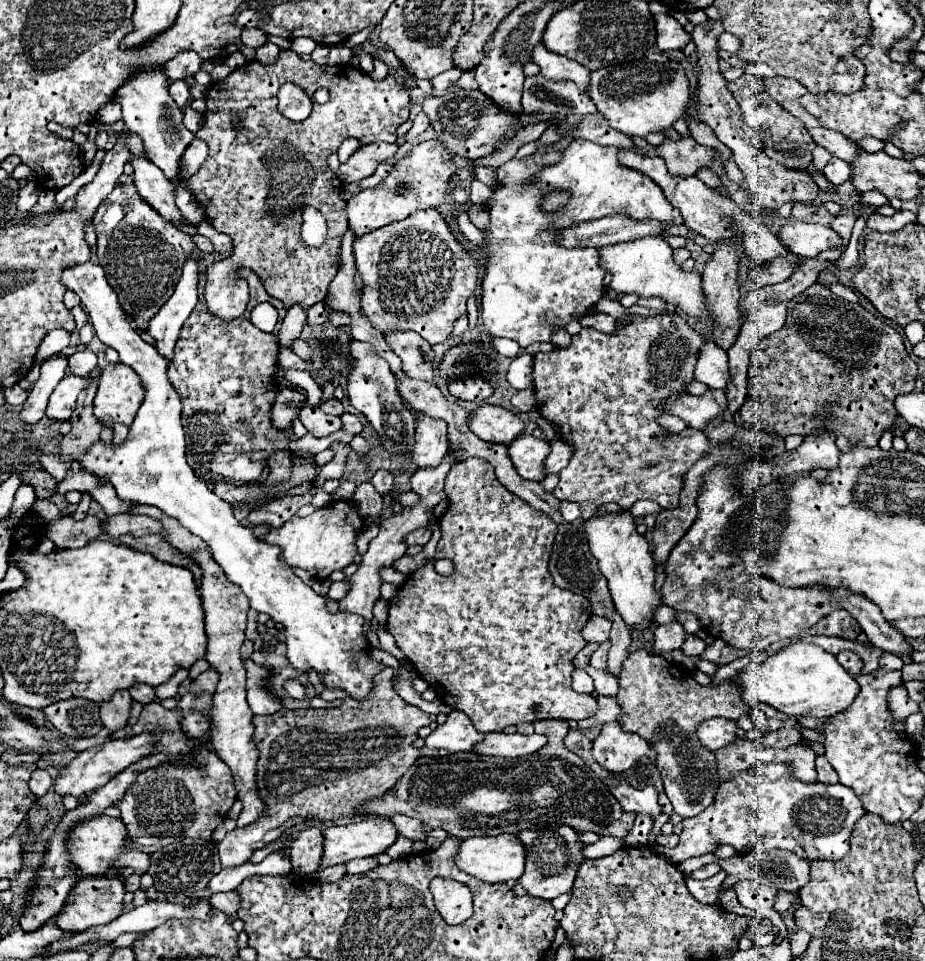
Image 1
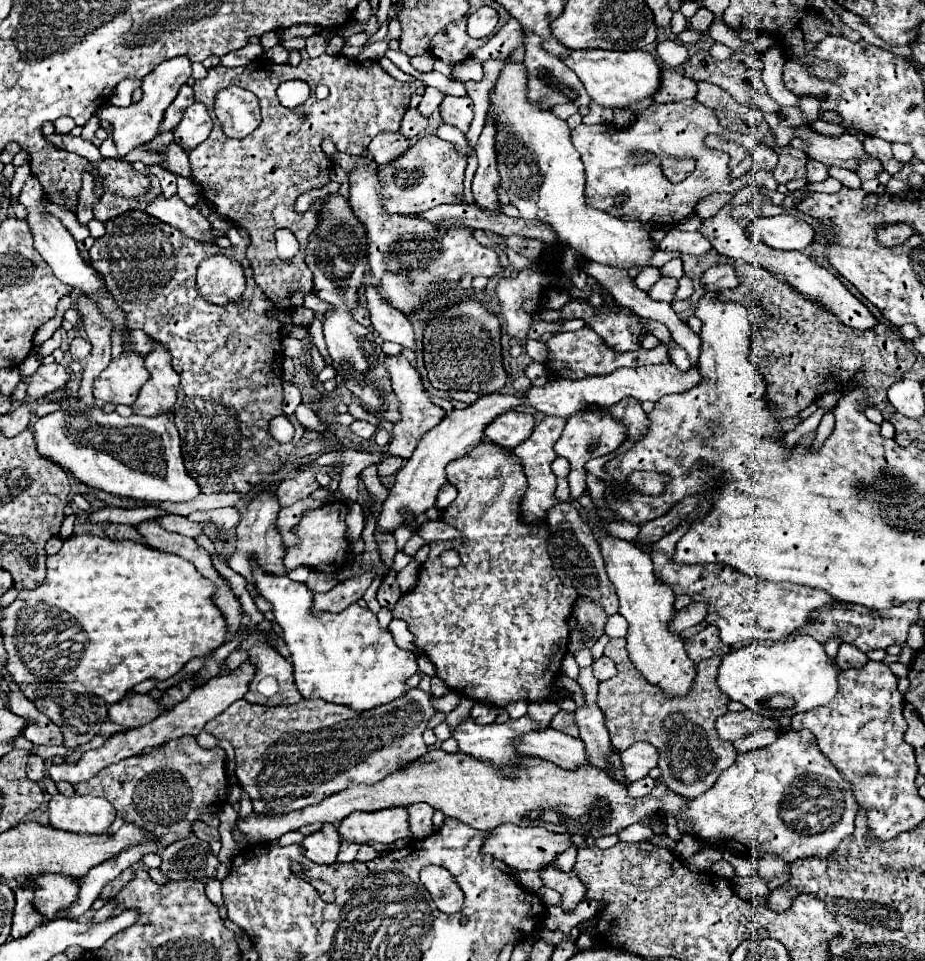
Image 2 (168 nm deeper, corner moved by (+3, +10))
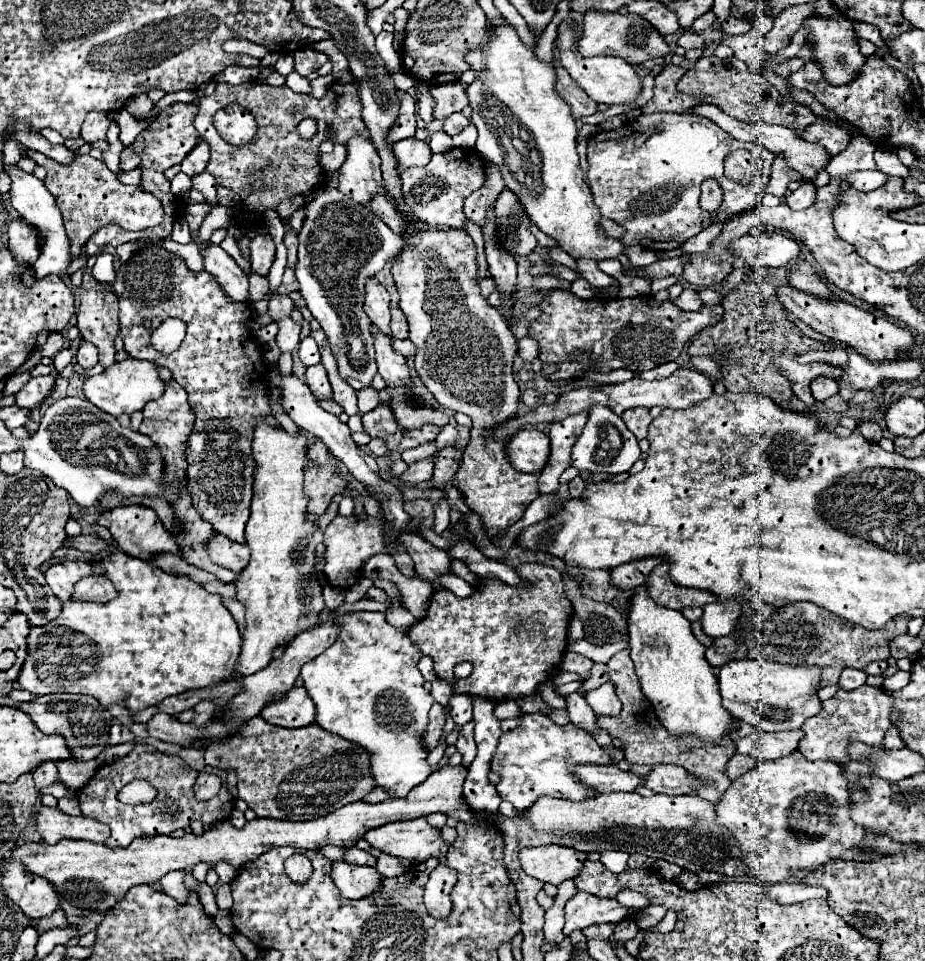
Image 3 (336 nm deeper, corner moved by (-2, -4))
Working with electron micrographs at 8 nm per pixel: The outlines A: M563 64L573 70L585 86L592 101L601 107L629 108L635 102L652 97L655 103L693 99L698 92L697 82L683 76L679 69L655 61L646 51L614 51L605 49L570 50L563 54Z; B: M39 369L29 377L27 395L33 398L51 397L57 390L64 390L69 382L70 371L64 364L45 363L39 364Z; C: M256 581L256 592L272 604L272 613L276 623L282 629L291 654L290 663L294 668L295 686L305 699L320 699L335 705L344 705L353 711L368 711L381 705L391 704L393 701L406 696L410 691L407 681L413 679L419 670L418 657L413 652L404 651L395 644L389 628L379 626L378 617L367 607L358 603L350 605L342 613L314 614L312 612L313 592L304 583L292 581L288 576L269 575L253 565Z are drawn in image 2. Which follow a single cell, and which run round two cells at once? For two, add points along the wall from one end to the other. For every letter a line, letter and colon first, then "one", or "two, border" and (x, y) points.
A: two, border (661, 64), (659, 66), (661, 74), (659, 84), (652, 96)
B: one
C: one

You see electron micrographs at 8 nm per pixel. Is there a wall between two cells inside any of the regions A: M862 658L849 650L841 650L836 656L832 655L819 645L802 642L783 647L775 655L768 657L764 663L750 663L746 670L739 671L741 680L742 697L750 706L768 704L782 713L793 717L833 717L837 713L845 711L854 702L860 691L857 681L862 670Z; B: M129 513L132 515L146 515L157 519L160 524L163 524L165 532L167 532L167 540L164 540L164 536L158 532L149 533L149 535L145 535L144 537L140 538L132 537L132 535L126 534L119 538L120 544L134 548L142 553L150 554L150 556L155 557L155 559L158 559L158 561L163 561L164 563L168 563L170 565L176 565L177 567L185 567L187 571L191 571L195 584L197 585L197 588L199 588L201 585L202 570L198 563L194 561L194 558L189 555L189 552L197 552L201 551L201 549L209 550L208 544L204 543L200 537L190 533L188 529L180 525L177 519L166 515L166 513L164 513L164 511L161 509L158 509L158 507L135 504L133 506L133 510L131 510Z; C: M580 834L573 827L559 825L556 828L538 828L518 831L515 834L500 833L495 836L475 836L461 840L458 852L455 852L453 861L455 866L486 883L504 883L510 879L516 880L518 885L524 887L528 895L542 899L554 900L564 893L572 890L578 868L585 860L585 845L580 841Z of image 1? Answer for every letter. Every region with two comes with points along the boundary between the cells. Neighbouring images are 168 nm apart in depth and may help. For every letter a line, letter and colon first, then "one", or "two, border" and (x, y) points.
A: two, border (836, 656), (835, 658), (839, 664), (856, 676)
B: two, border (166, 540), (177, 548), (188, 554)
C: two, border (515, 834), (526, 854), (523, 872), (516, 880)

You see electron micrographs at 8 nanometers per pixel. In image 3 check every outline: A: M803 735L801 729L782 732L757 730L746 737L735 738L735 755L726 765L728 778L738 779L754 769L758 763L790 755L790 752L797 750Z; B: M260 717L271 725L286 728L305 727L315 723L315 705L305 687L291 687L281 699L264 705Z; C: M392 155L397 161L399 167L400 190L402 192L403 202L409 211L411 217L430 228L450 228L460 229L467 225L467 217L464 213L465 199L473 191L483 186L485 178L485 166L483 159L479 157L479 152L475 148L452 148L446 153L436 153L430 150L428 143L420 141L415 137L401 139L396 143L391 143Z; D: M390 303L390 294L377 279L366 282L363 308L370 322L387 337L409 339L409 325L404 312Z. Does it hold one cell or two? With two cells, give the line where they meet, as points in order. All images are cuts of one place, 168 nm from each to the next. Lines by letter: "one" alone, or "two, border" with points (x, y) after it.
A: two, border (735, 753), (749, 754), (758, 762)
B: one
C: two, border (433, 154), (423, 166), (413, 166), (399, 170)
D: two, border (391, 306), (390, 329), (393, 337)

